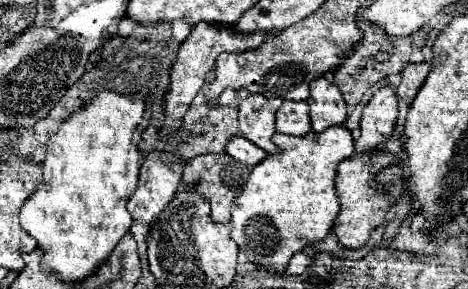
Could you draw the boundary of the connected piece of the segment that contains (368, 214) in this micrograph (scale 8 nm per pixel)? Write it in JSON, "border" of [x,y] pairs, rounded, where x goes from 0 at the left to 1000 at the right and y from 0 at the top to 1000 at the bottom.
{"border":[[[799,522],[795,536],[752,536],[722,571],[718,654],[722,654],[722,682],[726,682],[726,737],[714,758],[709,792],[735,855],[744,855],[744,862],[774,855],[791,827],[791,799],[821,765],[825,730],[859,682],[863,626],[842,633],[829,668],[816,661],[812,640],[803,633],[803,599],[833,571],[846,571],[846,564],[855,564],[850,536]]]}

